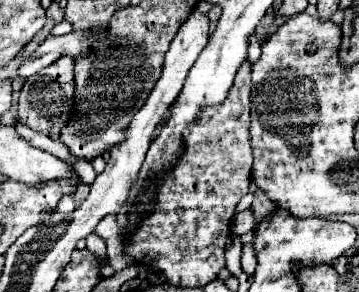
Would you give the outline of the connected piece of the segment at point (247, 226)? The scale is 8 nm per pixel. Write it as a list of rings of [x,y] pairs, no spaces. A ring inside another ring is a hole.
[[[247,208],[247,210],[243,210],[243,212],[237,212],[237,214],[233,216],[233,234],[237,234],[237,236],[247,234],[247,232],[253,230],[255,226],[257,226],[257,222],[255,222],[255,214],[253,214],[251,208]]]

